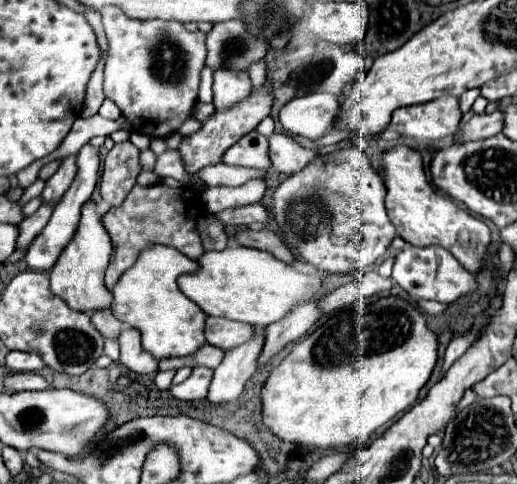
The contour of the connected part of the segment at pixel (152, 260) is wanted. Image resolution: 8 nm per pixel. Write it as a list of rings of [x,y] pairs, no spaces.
[[[154,245],[142,251],[138,261],[120,277],[120,281],[112,289],[112,313],[116,315],[116,319],[140,329],[144,349],[158,361],[166,357],[194,355],[206,343],[206,313],[194,301],[182,295],[176,283],[180,275],[196,273],[198,269],[198,261],[192,261],[190,257],[178,253],[178,249]]]

